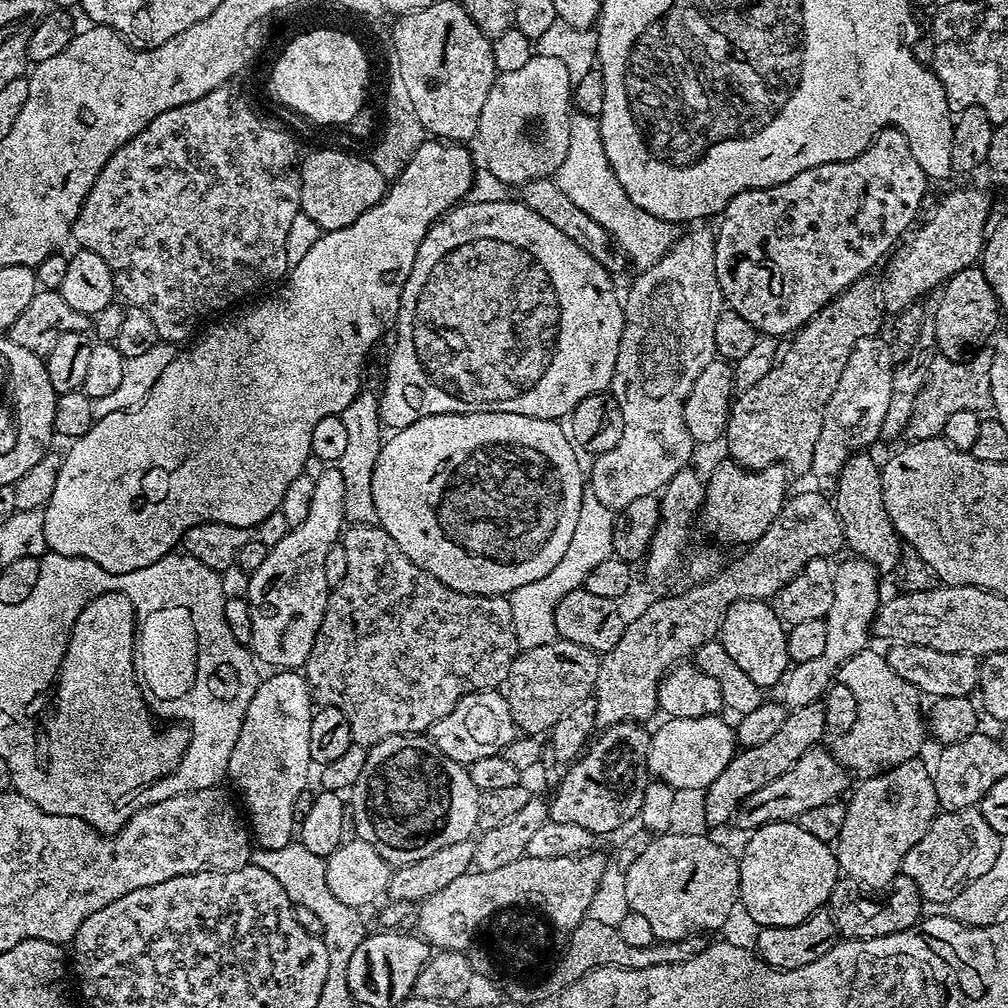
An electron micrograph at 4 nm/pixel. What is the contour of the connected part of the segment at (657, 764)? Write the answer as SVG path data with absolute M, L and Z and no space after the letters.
M717 714L702 718L665 719L665 724L657 732L653 731L648 741L649 773L680 794L707 790L710 782L726 770L738 751L735 727L731 723L728 725L724 718Z

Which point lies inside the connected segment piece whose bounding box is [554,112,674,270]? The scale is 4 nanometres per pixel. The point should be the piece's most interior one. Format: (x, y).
(586, 176)

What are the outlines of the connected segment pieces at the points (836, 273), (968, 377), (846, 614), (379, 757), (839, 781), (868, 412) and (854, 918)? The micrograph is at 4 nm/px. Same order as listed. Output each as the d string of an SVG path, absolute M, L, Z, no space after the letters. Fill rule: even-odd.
M889 126L882 129L869 142L866 150L859 152L852 160L839 160L822 166L814 166L810 170L802 170L802 174L794 174L794 178L781 184L775 184L769 188L751 188L730 198L730 202L718 217L720 229L715 229L714 232L716 238L714 270L718 274L718 286L721 294L724 295L725 305L733 308L738 314L742 314L742 318L746 318L746 322L750 322L750 326L754 326L757 333L777 338L794 334L813 320L835 296L847 290L855 280L865 279L869 275L868 271L880 259L883 261L901 243L905 233L917 223L916 215L919 214L920 207L924 204L924 195L927 194L928 187L930 187L930 181L922 170L922 166L918 166L918 158L914 158L910 150L910 142L906 142L906 138L897 128Z
M988 346L963 360L947 360L945 356L937 354L930 364L928 377L914 404L914 412L906 433L907 439L909 441L937 439L943 433L950 417L962 410L987 413L986 410L992 408L990 362L993 355L993 349Z
M863 558L844 560L834 572L834 600L830 602L826 622L826 647L818 658L810 658L810 662L792 664L784 673L784 679L778 685L779 703L785 708L801 708L817 703L828 691L828 687L837 679L840 667L854 654L869 647L870 633L873 631L873 620L879 611L882 597L880 597L881 573L870 561Z
M427 735L391 736L373 744L369 751L362 778L350 792L350 820L356 823L355 835L359 839L375 846L386 863L399 866L418 862L418 858L435 854L442 846L469 839L480 823L481 795L470 782L467 767L446 758Z
M827 747L808 748L806 754L802 754L802 758L798 758L798 762L790 766L790 770L786 770L786 774L774 778L774 782L766 782L762 790L754 790L754 794L744 800L738 813L738 821L747 830L783 820L795 821L814 806L826 806L826 802L840 800L849 791L848 776L850 777L849 769L839 764Z
M879 335L862 338L858 342L858 346L854 346L854 350L850 350L850 362L846 362L846 370L842 370L842 378L838 381L838 390L834 390L834 394L826 406L824 417L822 418L820 437L818 442L814 442L814 458L810 469L810 476L816 479L814 484L817 489L835 489L836 479L840 475L842 466L846 466L848 459L856 452L871 449L871 444L875 440L879 441L881 439L882 422L885 421L886 410L890 401L894 353L889 341L880 339Z
M902 874L892 879L885 888L870 889L856 880L841 878L837 880L832 891L830 911L837 933L841 937L849 940L869 940L913 928L922 919L921 903L918 886L914 886L914 882L910 882L910 878Z

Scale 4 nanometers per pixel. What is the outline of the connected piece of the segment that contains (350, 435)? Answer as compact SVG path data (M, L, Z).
M369 371L362 381L360 393L342 410L339 416L346 426L346 451L338 461L342 474L342 482L346 486L344 491L344 518L349 525L376 524L376 511L374 510L374 462L378 462L378 454L382 443L380 428L380 394L382 391L382 376L378 371Z

